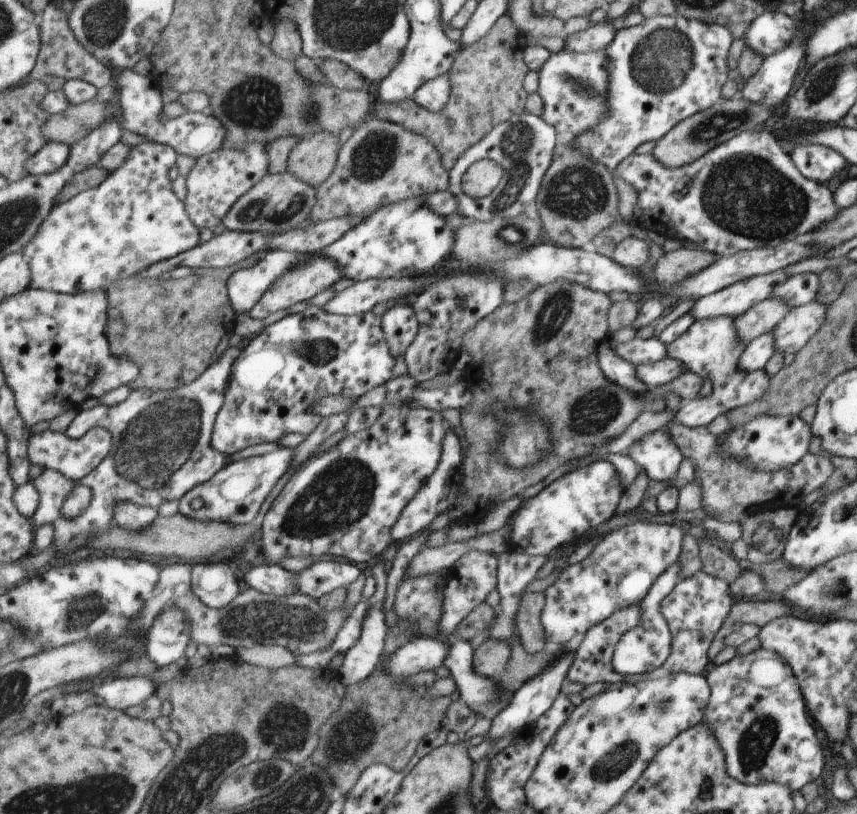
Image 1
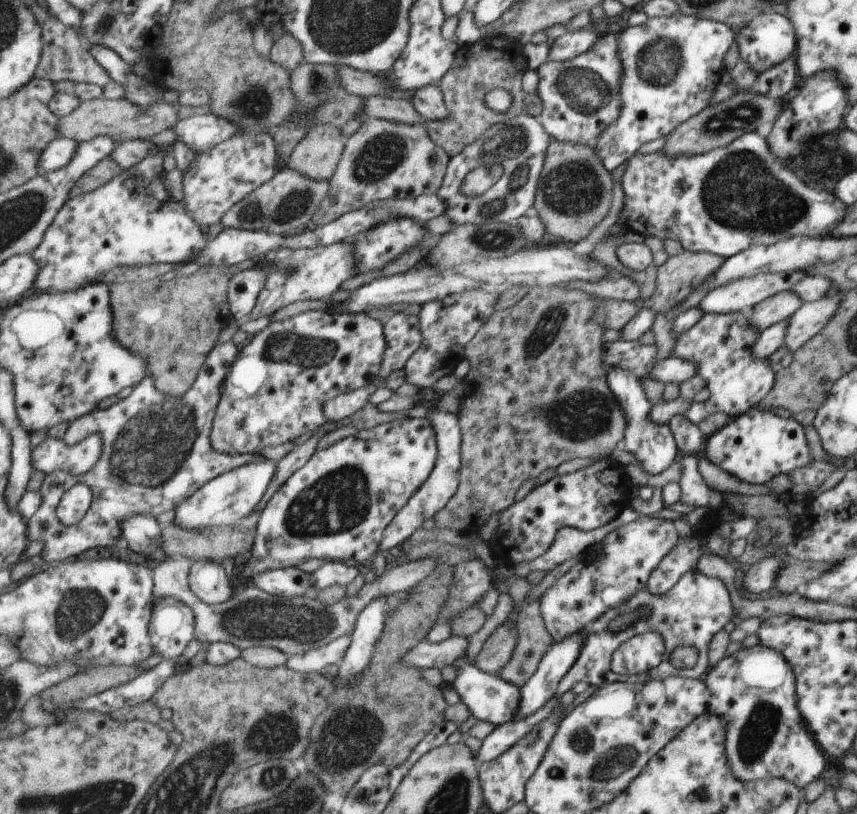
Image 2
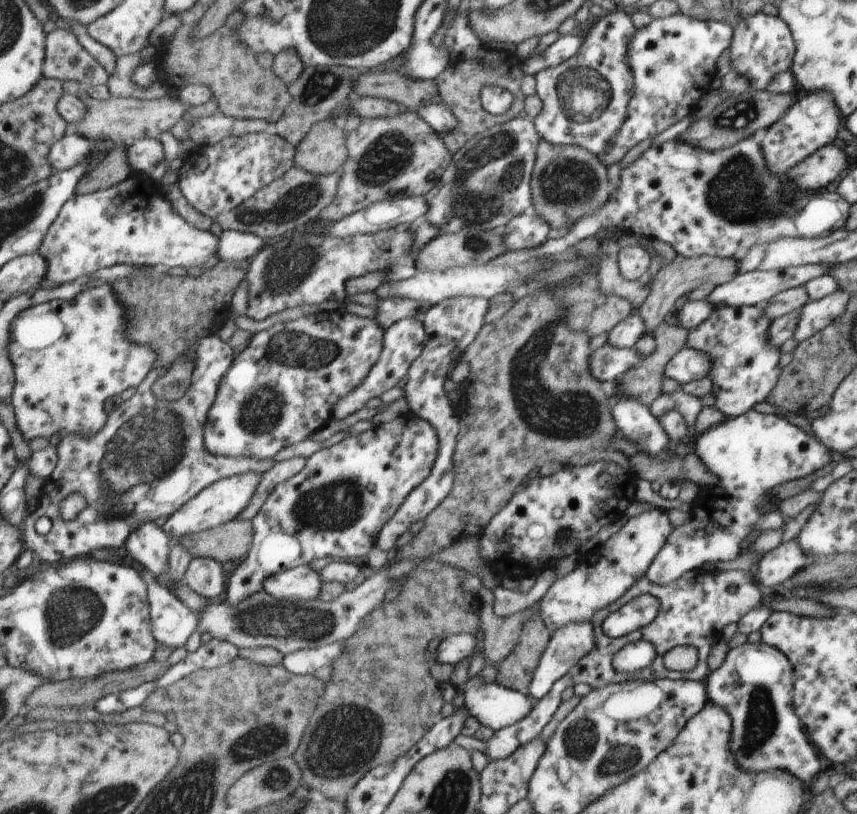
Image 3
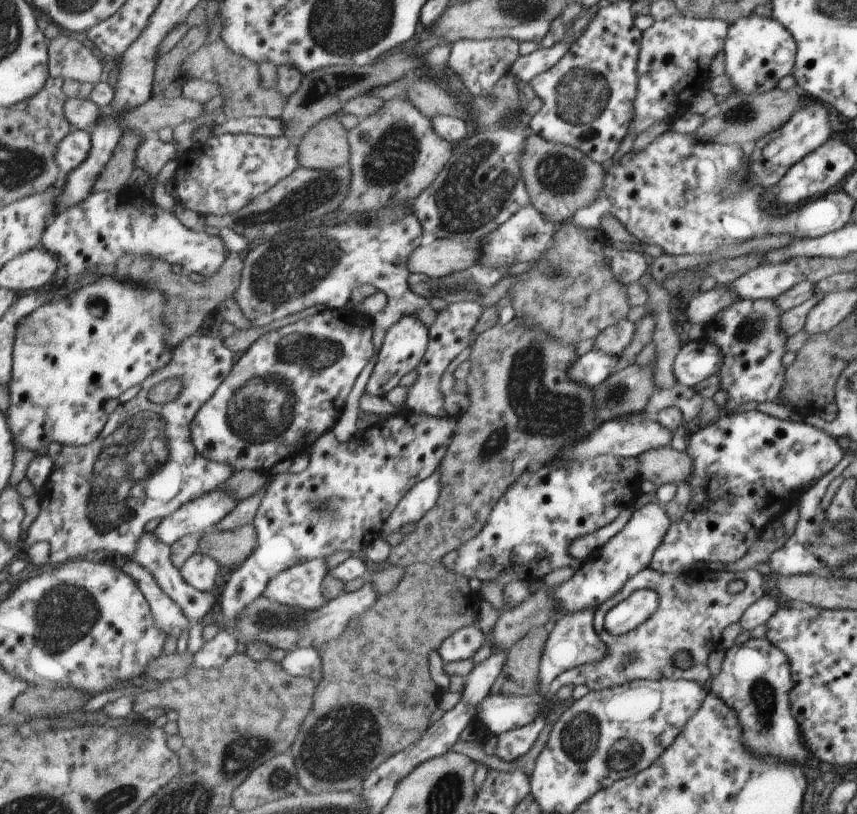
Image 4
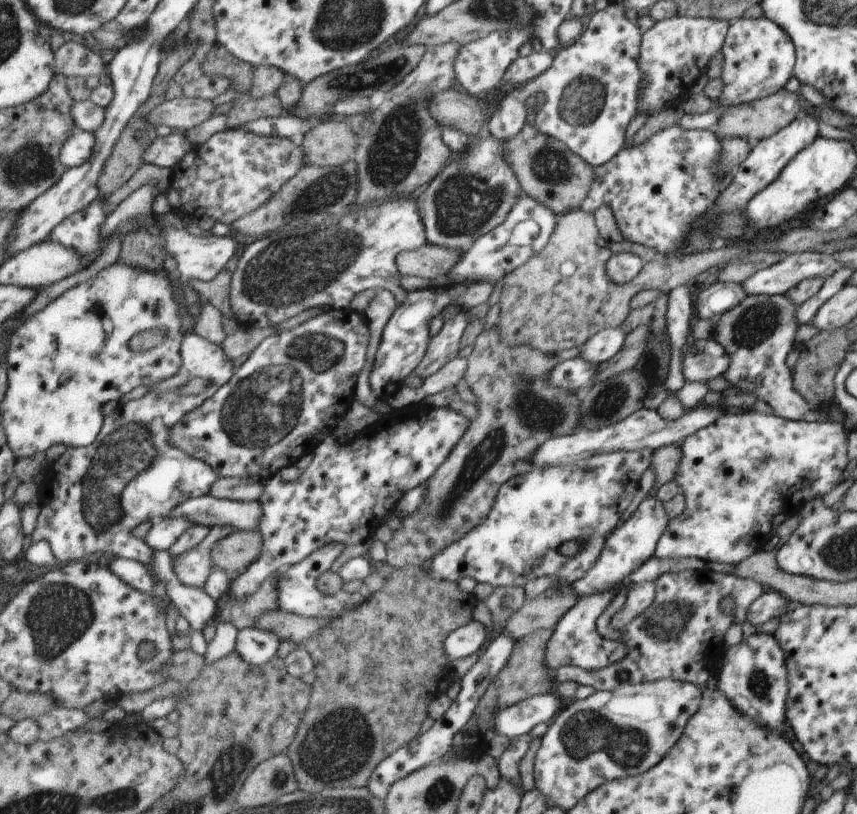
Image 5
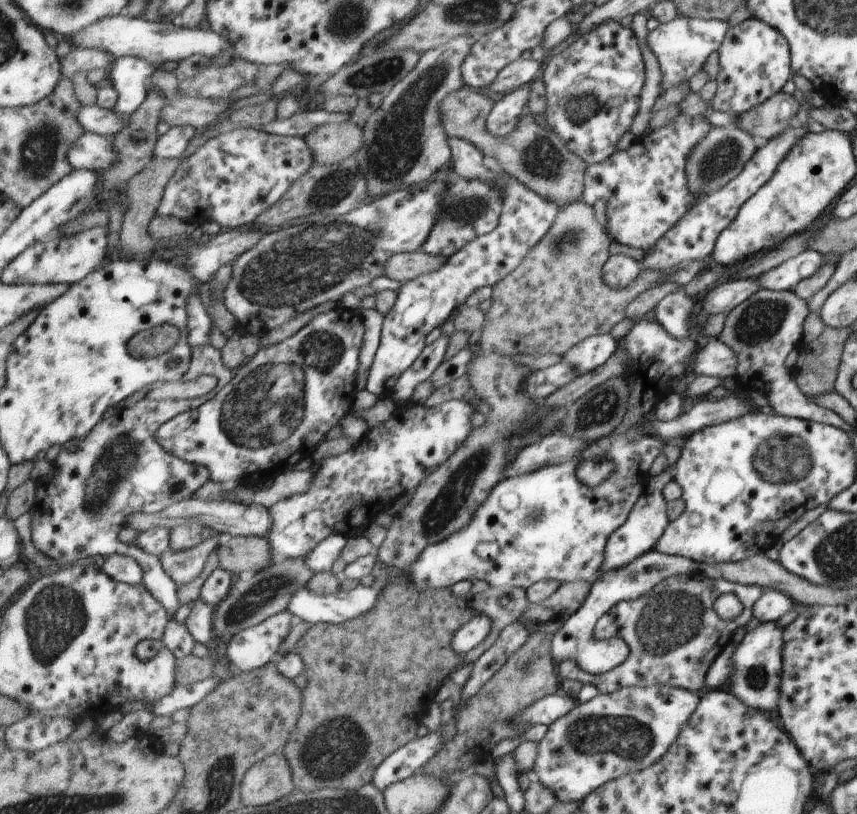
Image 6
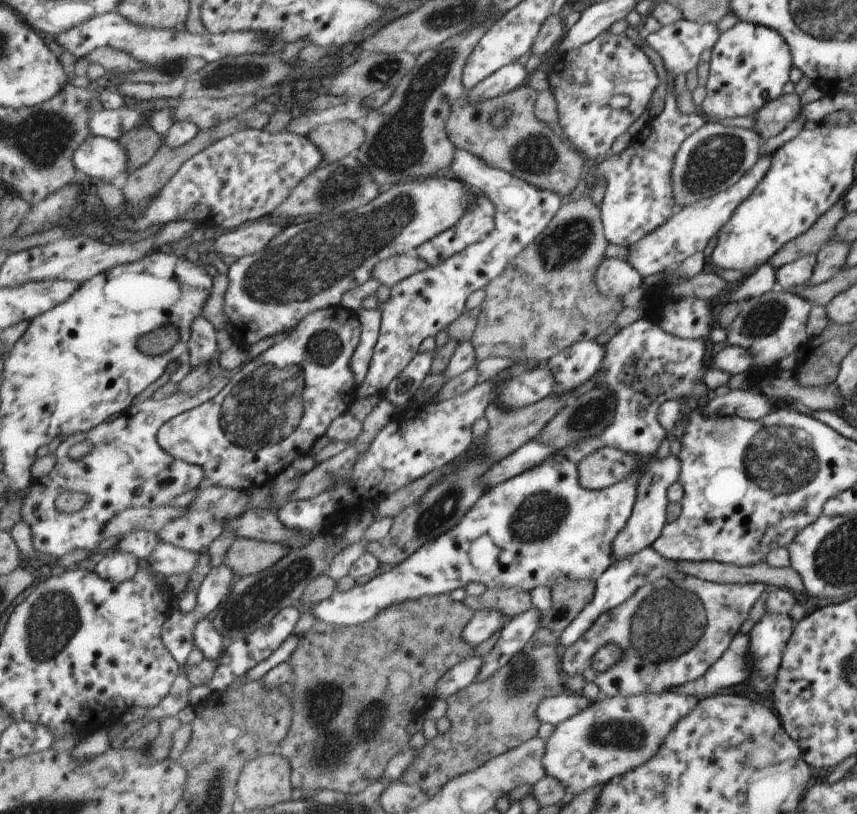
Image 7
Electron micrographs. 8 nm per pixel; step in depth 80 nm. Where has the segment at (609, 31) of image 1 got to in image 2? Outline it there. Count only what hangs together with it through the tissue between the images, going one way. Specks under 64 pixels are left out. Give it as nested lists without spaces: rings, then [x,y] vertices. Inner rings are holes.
[[[590,26],[582,29],[567,31],[562,36],[552,40],[551,46],[548,48],[547,61],[562,62],[563,60],[570,60],[587,52],[591,46],[595,46],[595,42],[603,35],[595,34]]]

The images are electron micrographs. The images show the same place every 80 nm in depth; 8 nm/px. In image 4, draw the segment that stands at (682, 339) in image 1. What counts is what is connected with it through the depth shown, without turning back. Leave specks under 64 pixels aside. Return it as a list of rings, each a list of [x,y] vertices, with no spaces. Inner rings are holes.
[[[773,299],[769,300],[738,300],[728,308],[719,310],[707,323],[704,331],[705,342],[713,344],[719,354],[721,354],[721,368],[717,370],[715,376],[719,380],[719,390],[726,393],[725,404],[722,408],[727,410],[741,409],[741,405],[747,402],[776,402],[779,398],[779,392],[783,387],[784,373],[786,368],[781,364],[781,357],[786,352],[785,342],[788,336],[785,336],[779,330],[779,318],[781,310],[775,306]]]

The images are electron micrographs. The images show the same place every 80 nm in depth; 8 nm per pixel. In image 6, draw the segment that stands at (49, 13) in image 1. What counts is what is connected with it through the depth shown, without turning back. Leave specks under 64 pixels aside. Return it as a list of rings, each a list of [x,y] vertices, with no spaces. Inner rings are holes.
[[[71,46],[72,51],[61,60],[62,72],[65,77],[71,78],[80,70],[91,72],[97,68],[109,68],[109,64],[113,62],[113,66],[117,58],[101,49],[80,49],[77,46]]]

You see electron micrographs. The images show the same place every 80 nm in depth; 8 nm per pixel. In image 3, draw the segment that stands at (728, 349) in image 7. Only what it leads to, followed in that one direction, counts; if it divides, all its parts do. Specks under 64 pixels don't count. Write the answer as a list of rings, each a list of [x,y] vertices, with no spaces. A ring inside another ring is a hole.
[[[684,348],[663,366],[662,376],[681,386],[706,377],[709,368],[711,368],[711,362],[707,354]]]

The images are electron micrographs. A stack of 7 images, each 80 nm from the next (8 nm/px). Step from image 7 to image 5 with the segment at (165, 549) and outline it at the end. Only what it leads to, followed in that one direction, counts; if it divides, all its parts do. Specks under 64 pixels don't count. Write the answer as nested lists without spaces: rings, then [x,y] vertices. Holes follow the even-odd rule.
[[[215,527],[208,537],[193,550],[178,557],[172,556],[172,565],[179,580],[190,587],[204,588],[213,570],[215,570],[212,550],[216,543],[231,535],[235,530],[233,527]]]

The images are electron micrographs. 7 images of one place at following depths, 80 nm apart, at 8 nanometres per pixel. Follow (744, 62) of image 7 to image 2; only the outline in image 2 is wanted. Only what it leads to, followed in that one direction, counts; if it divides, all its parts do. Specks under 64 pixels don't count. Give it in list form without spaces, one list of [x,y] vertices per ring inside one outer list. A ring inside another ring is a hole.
[[[770,10],[757,15],[750,23],[741,28],[735,34],[735,42],[737,52],[739,52],[738,60],[749,64],[749,68],[755,72],[755,75],[783,62],[796,49],[796,36],[792,22],[787,17],[772,13]]]

